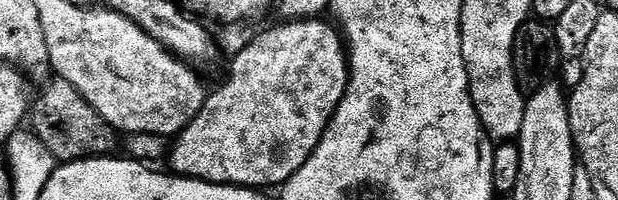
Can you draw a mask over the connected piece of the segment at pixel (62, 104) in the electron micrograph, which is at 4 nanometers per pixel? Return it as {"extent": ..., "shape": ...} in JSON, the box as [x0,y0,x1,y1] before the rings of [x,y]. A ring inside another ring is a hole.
{"extent":[30,79,117,162],"shape":[[[59,79],[47,82],[40,102],[30,109],[30,129],[49,151],[56,156],[57,162],[83,161],[86,157],[107,157],[116,145],[117,130],[94,111],[90,103],[70,83]]]}

